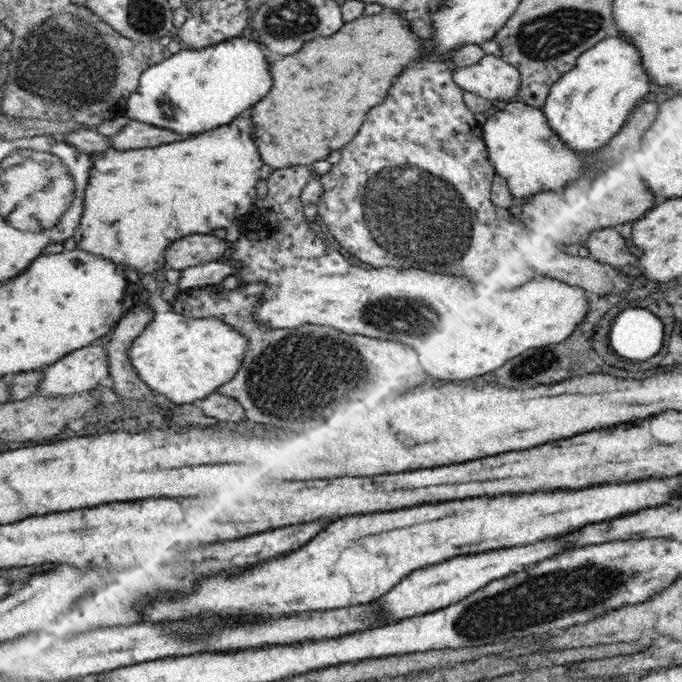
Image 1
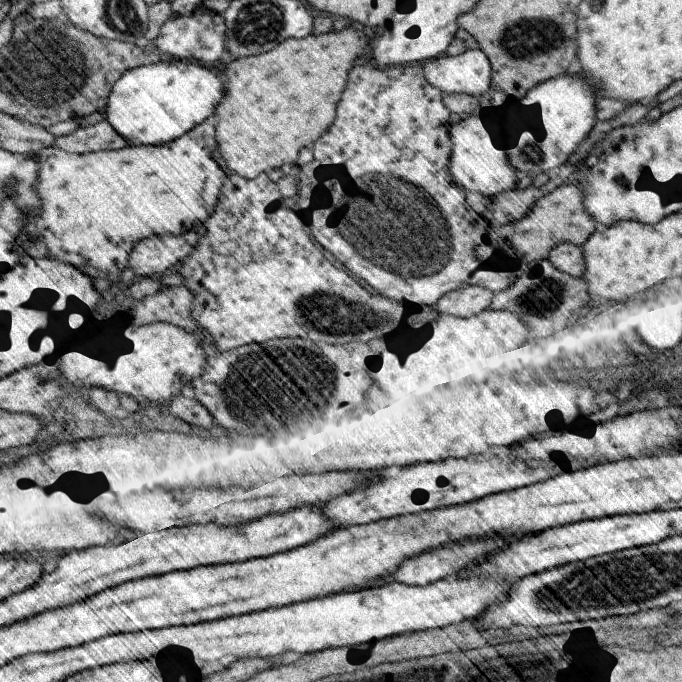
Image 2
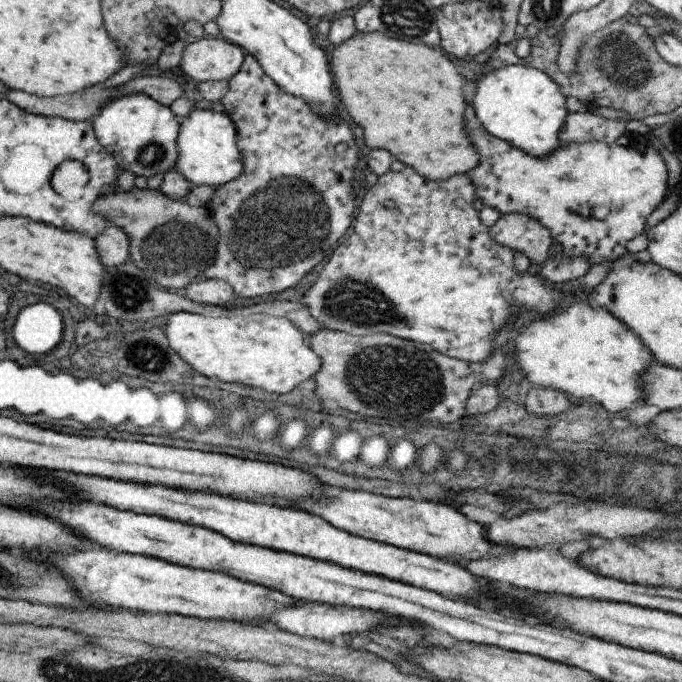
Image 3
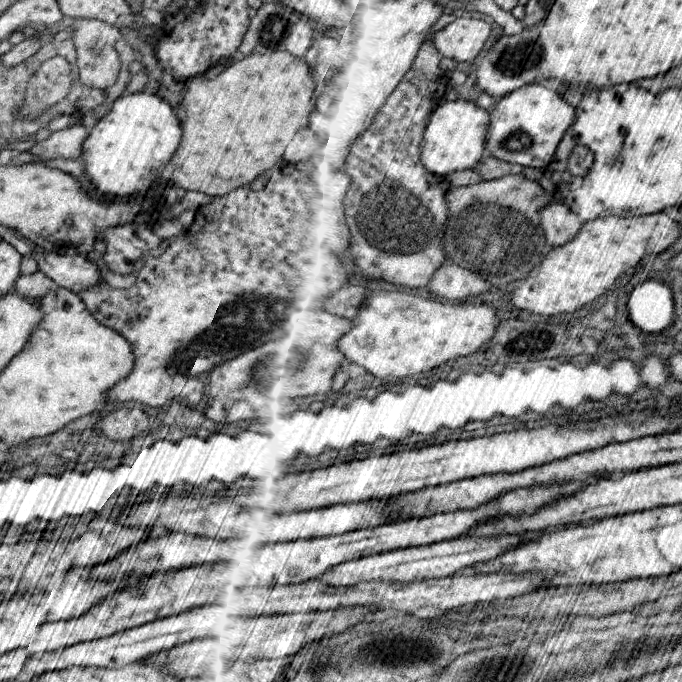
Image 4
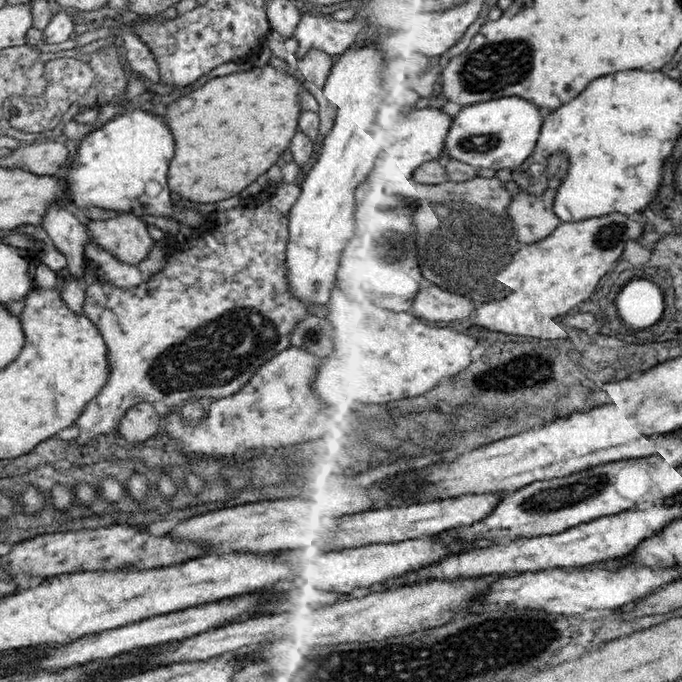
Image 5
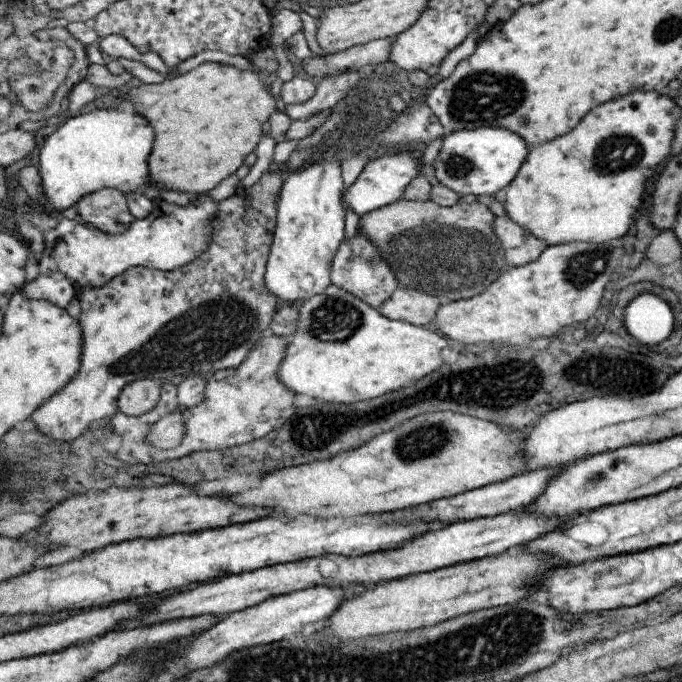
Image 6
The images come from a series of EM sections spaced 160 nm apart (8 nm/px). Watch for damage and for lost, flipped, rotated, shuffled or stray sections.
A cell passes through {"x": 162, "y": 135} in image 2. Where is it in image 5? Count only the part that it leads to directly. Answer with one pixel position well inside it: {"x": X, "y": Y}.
{"x": 124, "y": 165}

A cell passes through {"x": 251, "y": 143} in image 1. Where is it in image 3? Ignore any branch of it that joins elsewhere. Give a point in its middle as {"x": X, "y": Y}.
{"x": 559, "y": 191}

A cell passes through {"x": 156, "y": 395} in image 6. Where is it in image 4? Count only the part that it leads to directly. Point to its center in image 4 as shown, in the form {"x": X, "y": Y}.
{"x": 125, "y": 423}

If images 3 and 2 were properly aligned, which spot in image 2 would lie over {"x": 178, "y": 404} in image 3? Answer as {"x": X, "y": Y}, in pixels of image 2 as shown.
{"x": 525, "y": 394}

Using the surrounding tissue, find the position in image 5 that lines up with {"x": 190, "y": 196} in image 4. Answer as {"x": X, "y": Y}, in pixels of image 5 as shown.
{"x": 202, "y": 197}

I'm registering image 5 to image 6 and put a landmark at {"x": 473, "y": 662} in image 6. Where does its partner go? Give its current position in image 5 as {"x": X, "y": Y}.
{"x": 483, "y": 662}

